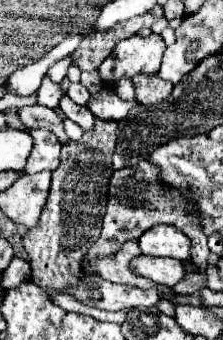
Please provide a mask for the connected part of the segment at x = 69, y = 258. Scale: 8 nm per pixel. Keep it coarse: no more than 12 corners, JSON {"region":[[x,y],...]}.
{"region":[[118,121],[62,145],[24,237],[32,281],[76,283],[100,235]]}

